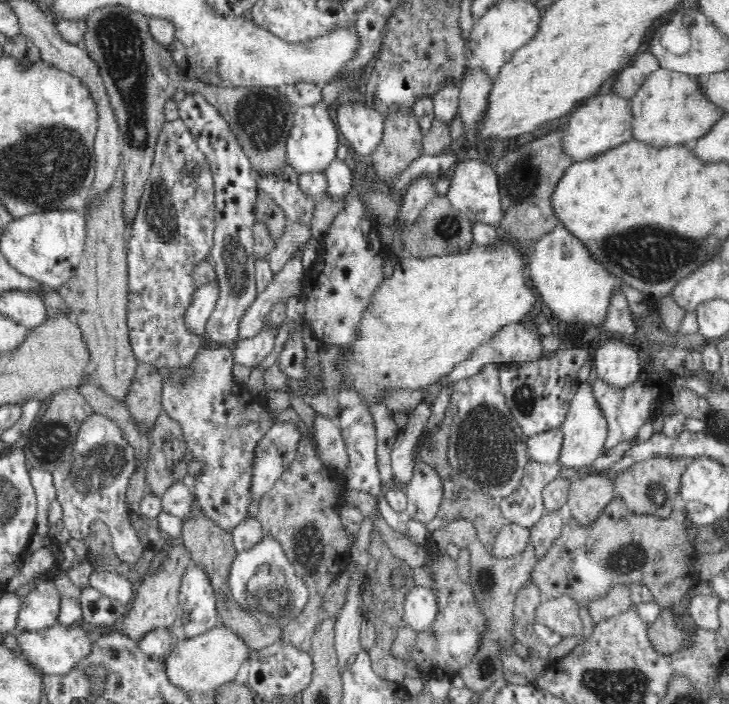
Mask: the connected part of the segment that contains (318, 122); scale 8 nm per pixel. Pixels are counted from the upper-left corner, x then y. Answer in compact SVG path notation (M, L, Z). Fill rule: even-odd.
M321 103L294 109L293 126L287 137L287 158L291 168L300 176L324 173L337 159L340 134L328 107Z

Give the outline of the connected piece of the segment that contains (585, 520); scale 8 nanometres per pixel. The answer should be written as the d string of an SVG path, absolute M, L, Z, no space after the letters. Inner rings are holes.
M584 471L568 489L566 506L571 520L580 528L590 528L615 497L614 488L614 479L606 472Z

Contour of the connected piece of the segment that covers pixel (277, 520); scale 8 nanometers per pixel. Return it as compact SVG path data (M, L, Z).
M300 438L294 460L258 505L256 519L261 524L265 538L273 539L281 547L298 576L309 587L306 609L284 628L283 637L286 642L293 642L303 650L311 649L310 640L314 636L315 625L326 619L321 610L326 589L344 571L351 558L350 536L340 516L341 507L347 503L347 488L346 477L324 462L321 453L316 452L306 438Z

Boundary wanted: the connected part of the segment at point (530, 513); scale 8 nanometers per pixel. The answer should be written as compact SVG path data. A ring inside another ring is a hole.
M532 459L528 460L518 490L508 498L497 500L509 524L530 529L540 517L547 514L543 488L558 476L559 470L558 464L540 464Z

